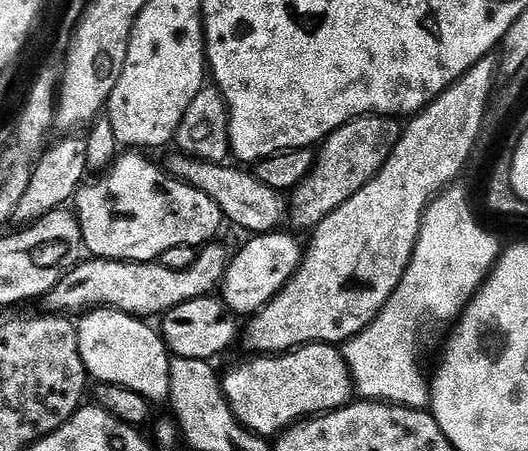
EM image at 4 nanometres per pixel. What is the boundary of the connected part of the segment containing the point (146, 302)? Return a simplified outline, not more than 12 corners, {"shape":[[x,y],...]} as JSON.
{"shape":[[216,239],[185,271],[84,259],[42,298],[48,313],[114,307],[162,318],[222,286]]}

